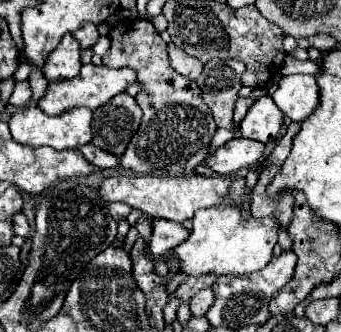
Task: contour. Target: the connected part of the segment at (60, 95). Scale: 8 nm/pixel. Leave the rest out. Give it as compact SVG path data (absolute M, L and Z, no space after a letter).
M87 64L87 66L81 66L81 72L71 80L49 82L45 96L37 102L37 106L49 116L57 116L57 114L65 112L67 108L77 108L77 106L85 106L85 108L95 110L97 106L103 106L107 100L111 100L115 94L123 92L133 82L135 82L135 72L131 72L131 68L113 70L113 68L107 68L103 64L101 66Z

